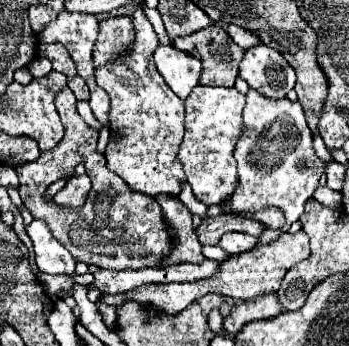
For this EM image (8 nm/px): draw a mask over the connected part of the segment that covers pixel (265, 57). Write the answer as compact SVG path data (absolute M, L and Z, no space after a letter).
M266 45L246 51L240 63L240 77L268 99L284 99L296 85L296 73L288 61Z

